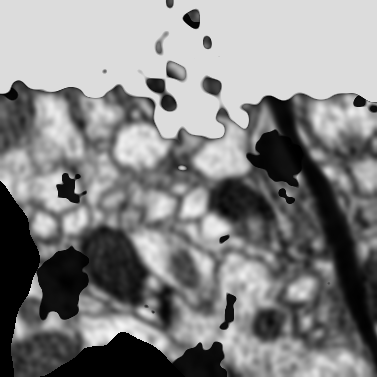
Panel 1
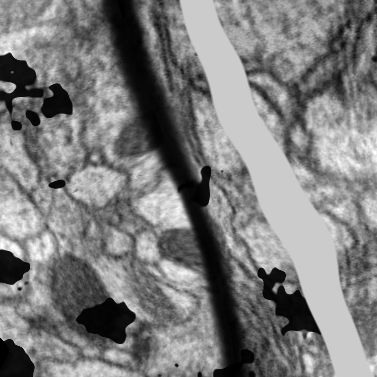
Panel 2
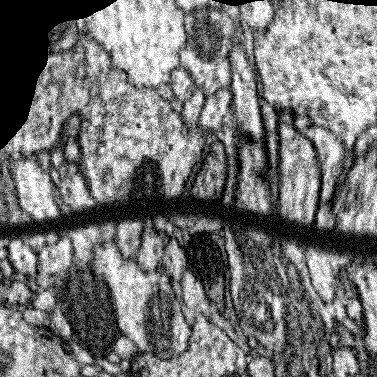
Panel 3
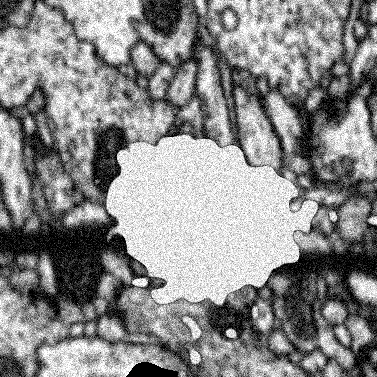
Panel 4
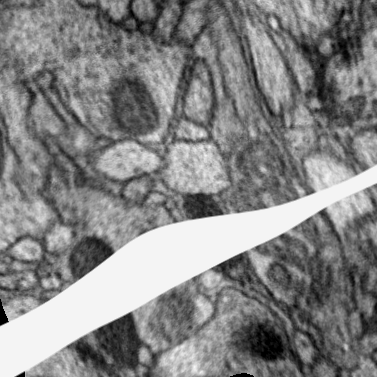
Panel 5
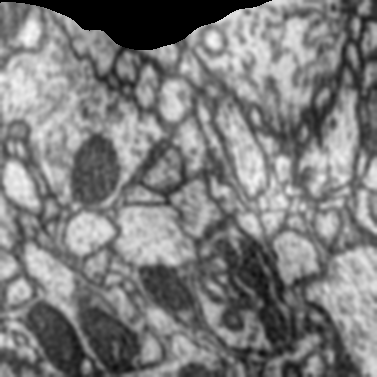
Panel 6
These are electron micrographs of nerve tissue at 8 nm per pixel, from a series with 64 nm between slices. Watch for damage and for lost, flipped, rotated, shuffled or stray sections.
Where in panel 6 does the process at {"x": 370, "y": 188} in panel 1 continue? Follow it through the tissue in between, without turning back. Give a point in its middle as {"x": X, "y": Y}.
{"x": 327, "y": 225}

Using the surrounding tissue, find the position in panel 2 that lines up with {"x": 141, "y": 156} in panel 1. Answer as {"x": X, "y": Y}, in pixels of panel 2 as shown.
{"x": 91, "y": 193}

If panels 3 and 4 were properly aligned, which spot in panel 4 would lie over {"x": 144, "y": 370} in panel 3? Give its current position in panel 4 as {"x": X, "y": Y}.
{"x": 132, "y": 306}

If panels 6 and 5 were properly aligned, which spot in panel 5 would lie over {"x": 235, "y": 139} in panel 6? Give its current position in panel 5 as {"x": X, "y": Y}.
{"x": 252, "y": 38}

